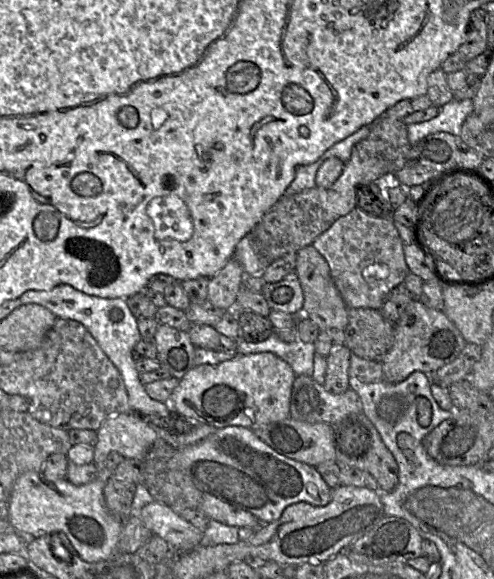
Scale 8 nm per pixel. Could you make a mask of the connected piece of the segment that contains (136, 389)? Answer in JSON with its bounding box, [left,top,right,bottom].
[18,284,170,416]

